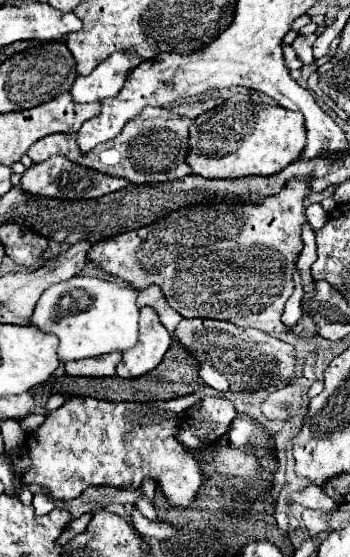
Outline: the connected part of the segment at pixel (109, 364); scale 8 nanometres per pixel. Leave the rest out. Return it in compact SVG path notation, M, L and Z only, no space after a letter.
M108 353L100 357L66 361L66 373L72 377L112 377L120 361L120 353Z

